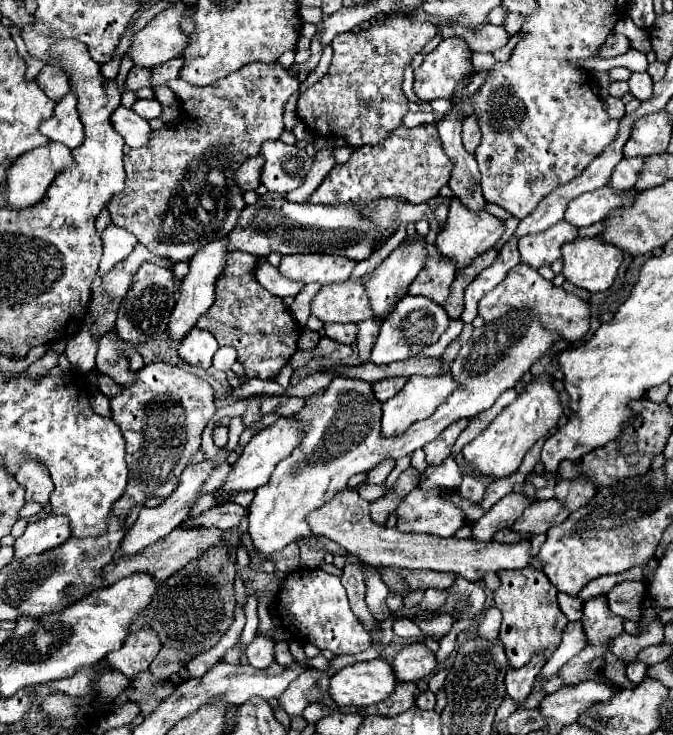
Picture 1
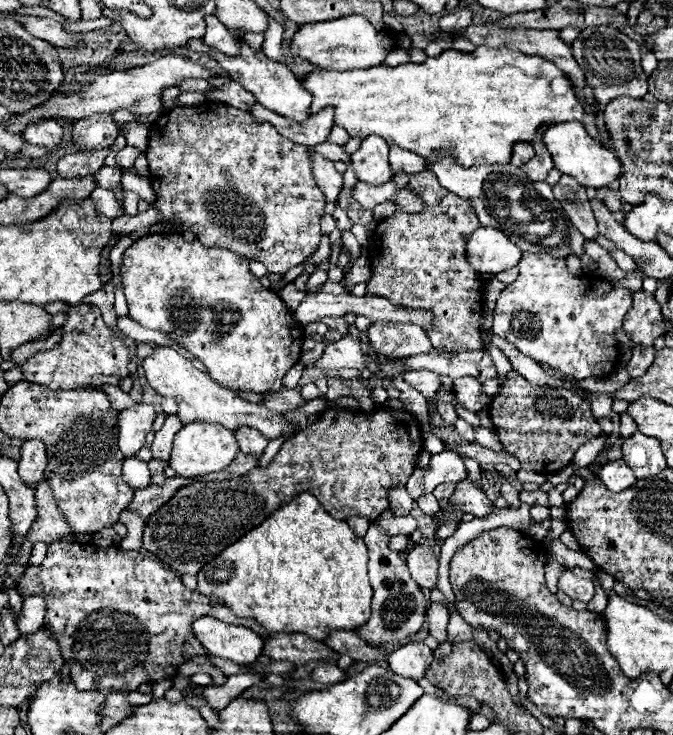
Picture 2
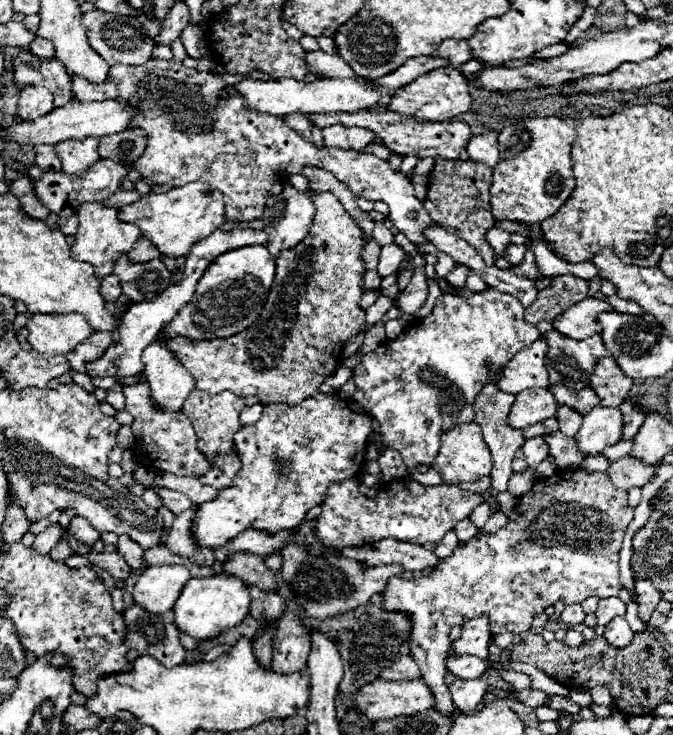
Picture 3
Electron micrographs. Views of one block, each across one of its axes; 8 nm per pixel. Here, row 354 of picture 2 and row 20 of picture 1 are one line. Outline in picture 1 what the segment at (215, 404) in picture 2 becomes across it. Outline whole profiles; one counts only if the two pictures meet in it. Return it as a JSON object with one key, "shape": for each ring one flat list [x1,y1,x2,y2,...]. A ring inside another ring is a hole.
{"shape":[[176,2,168,8,164,8,160,14,156,14,140,32,134,34,134,42,130,46,130,56,134,60,136,66,146,66,146,68,154,68,160,66,176,56,182,56,184,48,188,46,188,36,182,32,180,28,180,20,186,14,186,4,184,2]]}

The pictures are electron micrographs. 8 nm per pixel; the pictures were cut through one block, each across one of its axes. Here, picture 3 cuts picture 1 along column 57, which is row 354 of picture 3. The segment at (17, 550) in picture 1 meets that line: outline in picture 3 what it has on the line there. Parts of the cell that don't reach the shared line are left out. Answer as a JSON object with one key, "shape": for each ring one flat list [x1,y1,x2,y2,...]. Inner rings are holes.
{"shape":[[538,338,534,344,522,348,508,364,504,376,498,380,498,386,508,394,518,394,526,388,546,388,546,340]]}

